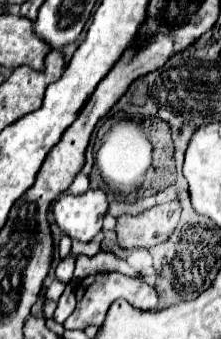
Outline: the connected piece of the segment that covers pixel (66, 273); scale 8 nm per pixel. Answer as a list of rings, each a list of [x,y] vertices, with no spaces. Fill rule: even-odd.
[[[67,255],[65,259],[61,259],[61,263],[57,265],[55,277],[61,279],[63,283],[69,283],[73,277],[73,269],[75,269],[75,255]]]

